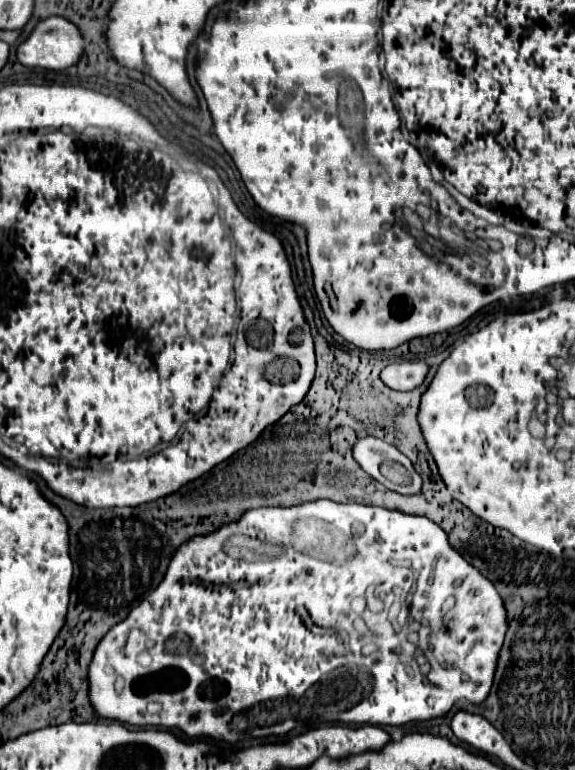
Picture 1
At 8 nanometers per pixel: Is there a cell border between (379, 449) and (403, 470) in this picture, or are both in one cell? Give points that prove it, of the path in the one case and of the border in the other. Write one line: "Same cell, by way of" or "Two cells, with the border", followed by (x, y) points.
Same cell, by way of (399, 469)

